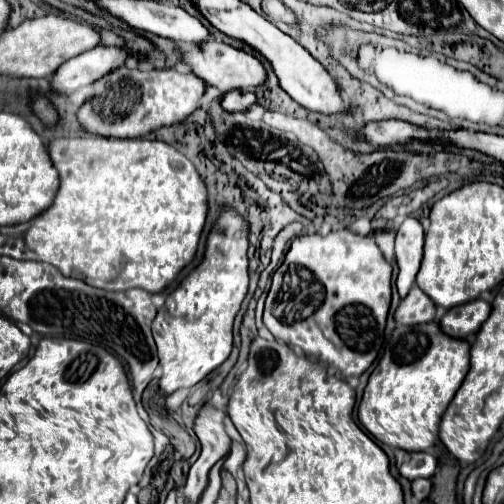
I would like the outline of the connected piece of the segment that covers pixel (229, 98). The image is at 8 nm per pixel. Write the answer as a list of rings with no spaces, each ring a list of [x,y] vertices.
[[[231,90],[231,92],[225,92],[223,98],[221,98],[221,106],[227,112],[247,110],[253,102],[255,102],[255,94],[253,92],[245,92],[245,90]]]

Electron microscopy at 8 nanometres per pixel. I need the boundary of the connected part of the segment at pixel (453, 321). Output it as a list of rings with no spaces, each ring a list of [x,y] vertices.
[[[475,300],[463,306],[455,306],[451,310],[447,310],[441,320],[439,320],[439,328],[453,338],[471,338],[479,326],[487,320],[491,312],[491,304],[487,300]]]

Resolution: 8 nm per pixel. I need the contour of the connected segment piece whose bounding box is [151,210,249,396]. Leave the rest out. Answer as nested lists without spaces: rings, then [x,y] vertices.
[[[223,210],[207,238],[203,262],[167,296],[153,320],[153,338],[157,344],[163,376],[159,390],[173,394],[179,388],[191,388],[209,372],[221,366],[233,344],[233,318],[247,294],[247,232],[249,226],[233,210]]]

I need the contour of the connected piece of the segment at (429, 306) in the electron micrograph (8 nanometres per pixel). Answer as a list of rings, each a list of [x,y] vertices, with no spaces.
[[[417,286],[409,290],[409,294],[401,300],[401,304],[395,310],[395,322],[403,326],[417,326],[417,324],[433,322],[435,316],[437,316],[435,304]]]

